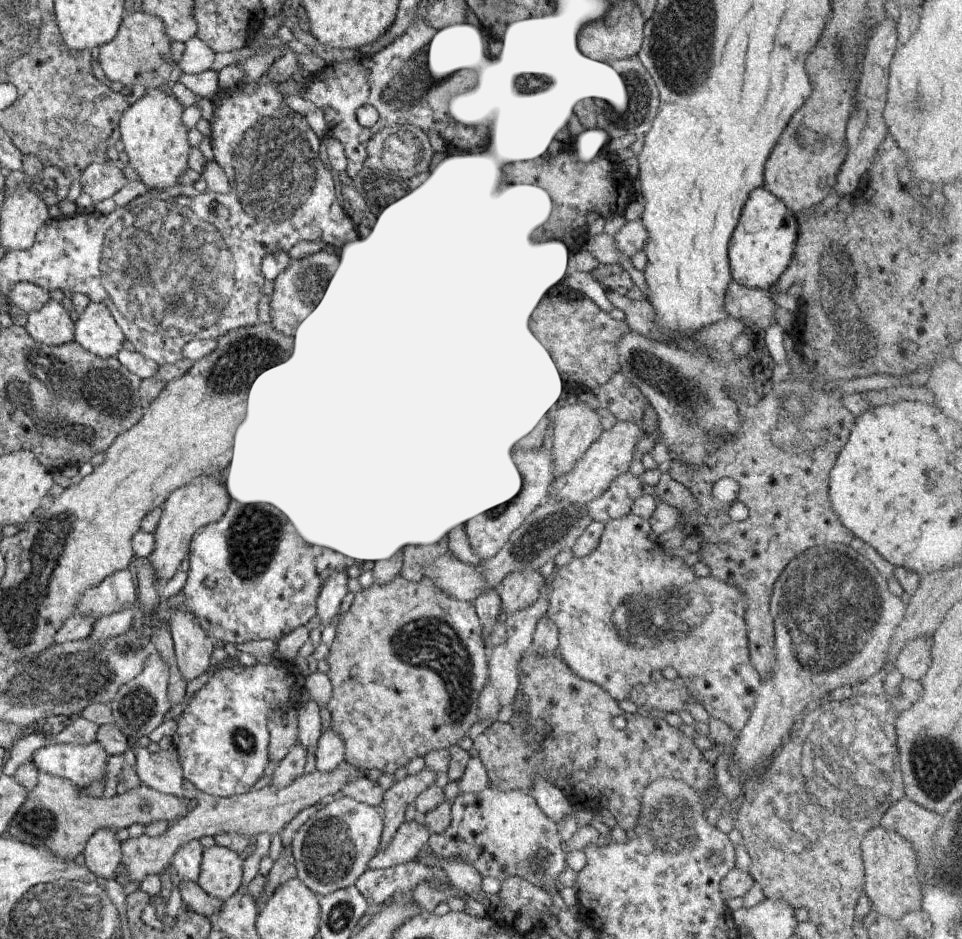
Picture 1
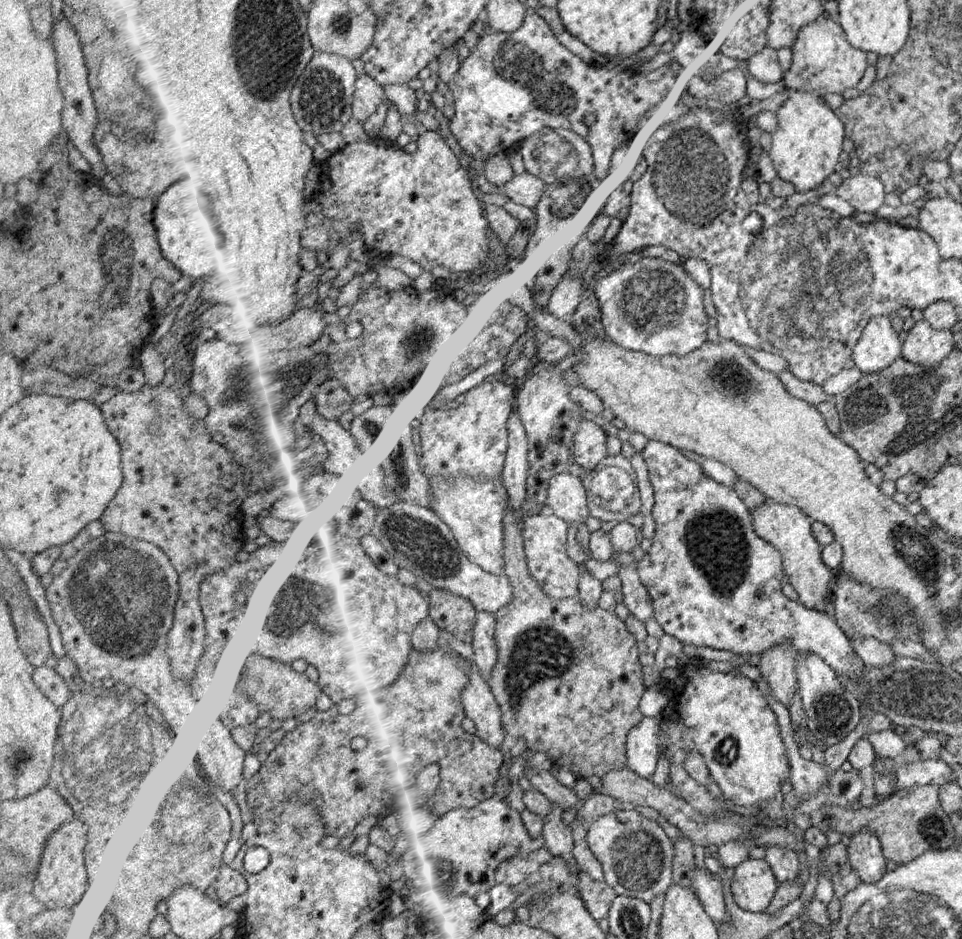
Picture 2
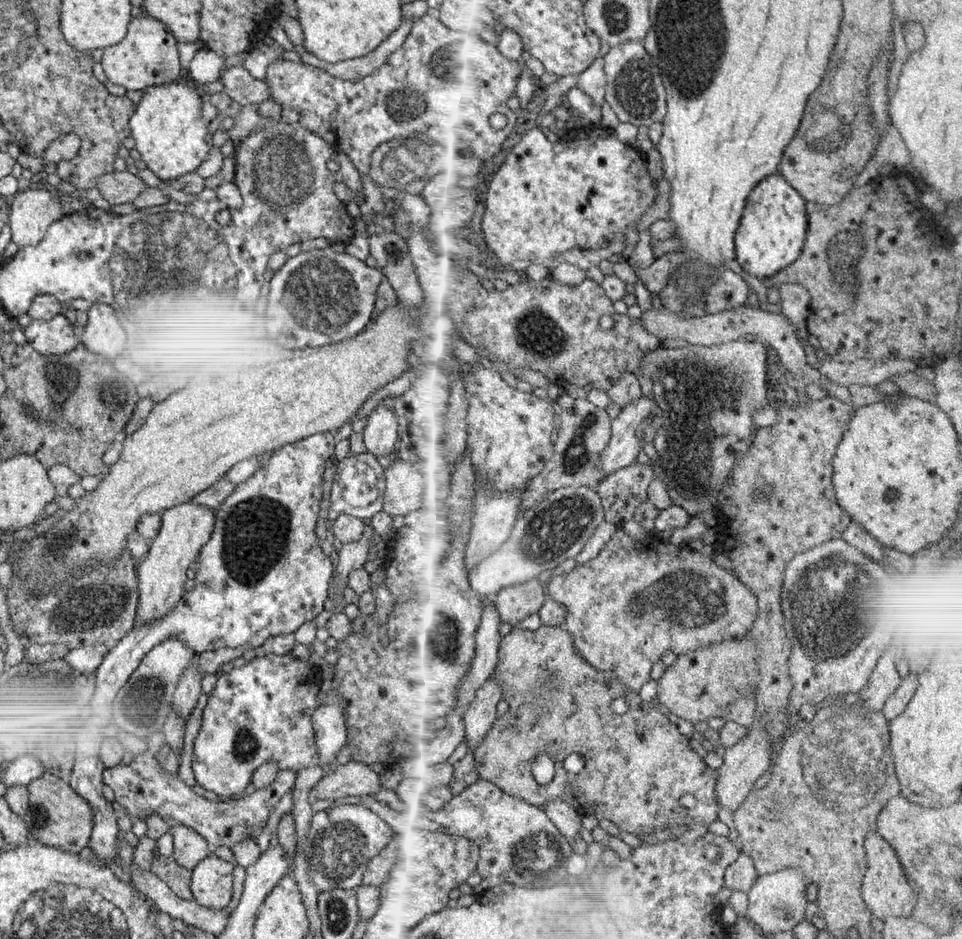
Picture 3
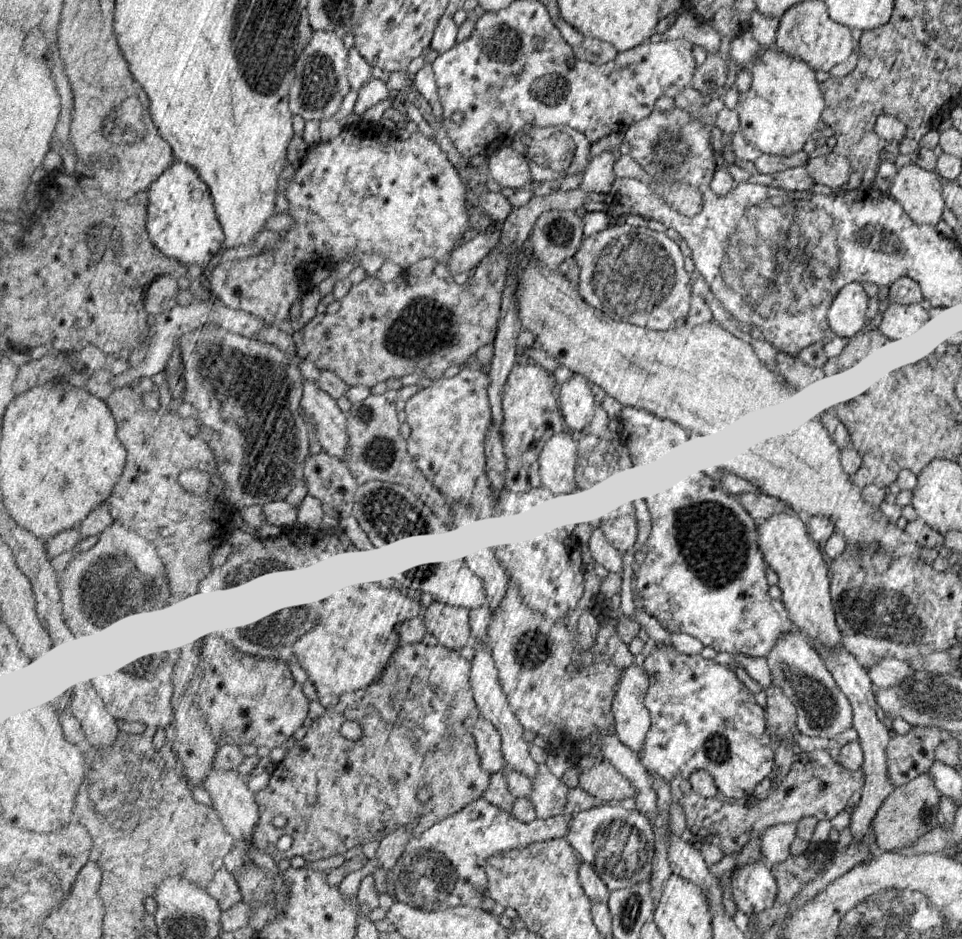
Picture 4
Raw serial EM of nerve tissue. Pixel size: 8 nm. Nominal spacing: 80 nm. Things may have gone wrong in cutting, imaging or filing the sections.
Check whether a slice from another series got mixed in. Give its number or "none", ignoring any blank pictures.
none

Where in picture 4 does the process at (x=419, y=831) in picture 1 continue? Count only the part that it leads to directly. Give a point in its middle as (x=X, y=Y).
(x=549, y=795)

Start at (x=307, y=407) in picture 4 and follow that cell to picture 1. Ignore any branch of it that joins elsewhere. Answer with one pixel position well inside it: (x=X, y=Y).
(x=610, y=456)

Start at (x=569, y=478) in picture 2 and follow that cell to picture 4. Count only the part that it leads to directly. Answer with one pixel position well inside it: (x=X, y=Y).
(x=558, y=460)

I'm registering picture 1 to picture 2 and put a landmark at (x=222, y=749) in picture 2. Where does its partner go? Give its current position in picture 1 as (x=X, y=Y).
(x=746, y=749)

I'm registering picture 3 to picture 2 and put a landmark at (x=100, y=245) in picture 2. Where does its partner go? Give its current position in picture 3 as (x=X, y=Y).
(x=854, y=250)

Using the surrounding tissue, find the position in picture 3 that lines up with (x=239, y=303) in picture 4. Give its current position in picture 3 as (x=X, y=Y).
(x=718, y=309)

